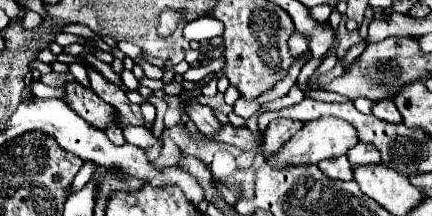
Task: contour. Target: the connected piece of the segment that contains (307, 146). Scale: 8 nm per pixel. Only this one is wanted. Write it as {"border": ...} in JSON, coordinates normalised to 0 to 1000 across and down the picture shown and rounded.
{"border":[[[743,542],[729,560],[711,560],[701,597],[688,606],[664,662],[655,662],[655,681],[641,708],[623,718],[613,755],[641,792],[688,773],[688,764],[729,764],[748,736],[799,718],[822,662],[826,662],[826,606],[803,560],[780,551],[780,542]]]}

